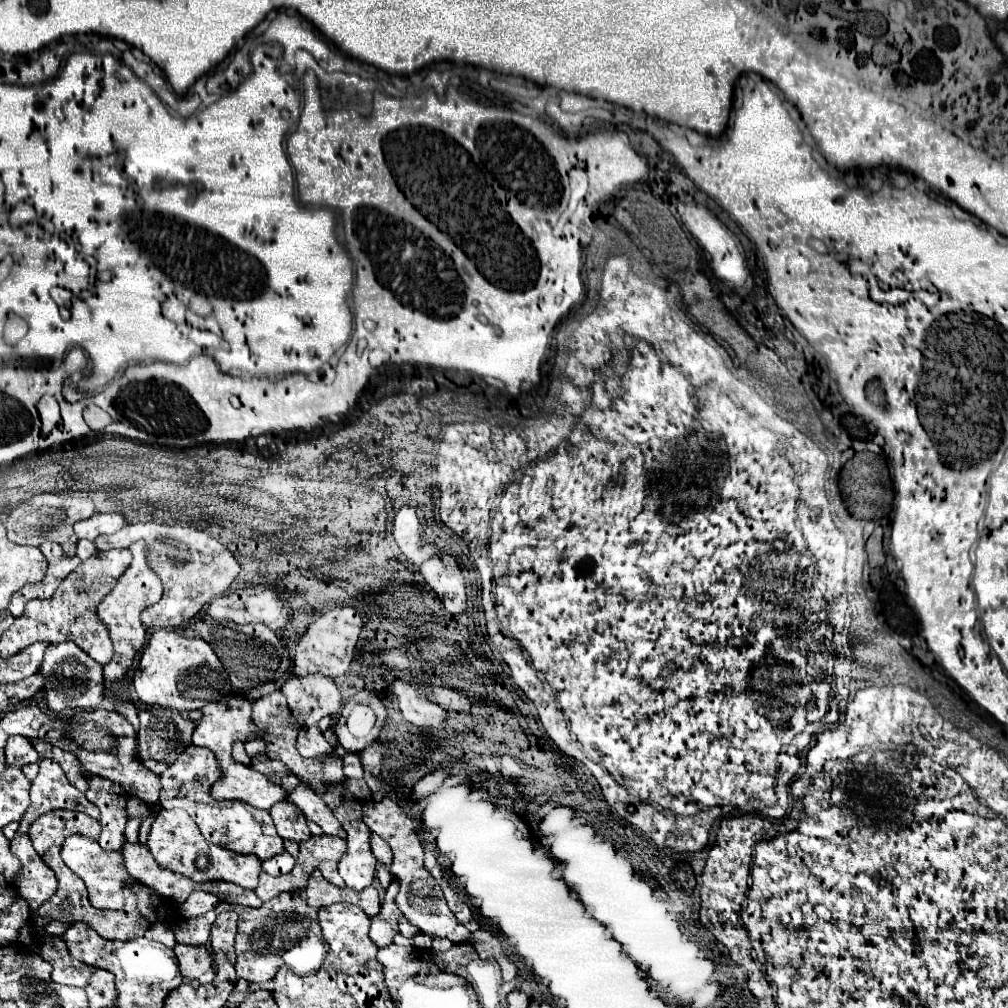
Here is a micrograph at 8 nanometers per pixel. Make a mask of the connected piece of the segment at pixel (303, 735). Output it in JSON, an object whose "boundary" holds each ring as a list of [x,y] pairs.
{"boundary":[[[304,727],[298,733],[298,751],[302,757],[310,759],[324,759],[332,749],[332,745],[324,739],[318,727]]]}

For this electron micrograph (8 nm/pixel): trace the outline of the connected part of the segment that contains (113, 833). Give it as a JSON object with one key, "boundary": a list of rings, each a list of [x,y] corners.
{"boundary":[[[88,779],[90,789],[86,799],[100,809],[98,823],[102,825],[102,835],[98,839],[102,849],[120,851],[124,845],[124,825],[126,825],[126,795],[122,789],[106,779]]]}

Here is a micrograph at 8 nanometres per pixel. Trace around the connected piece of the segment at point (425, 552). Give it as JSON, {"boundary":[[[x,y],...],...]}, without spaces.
{"boundary":[[[400,507],[392,521],[392,535],[400,551],[414,563],[420,565],[422,561],[430,559],[432,555],[440,553],[434,545],[426,545],[422,541],[422,521],[418,519],[416,511],[410,507]]]}

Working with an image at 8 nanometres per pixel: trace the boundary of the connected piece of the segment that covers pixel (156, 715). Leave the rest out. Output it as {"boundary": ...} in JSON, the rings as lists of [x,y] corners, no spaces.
{"boundary":[[[148,707],[140,709],[140,735],[138,743],[142,755],[146,759],[144,765],[153,773],[161,774],[172,763],[178,753],[190,745],[192,735],[197,723],[180,717],[172,709],[164,707]]]}

